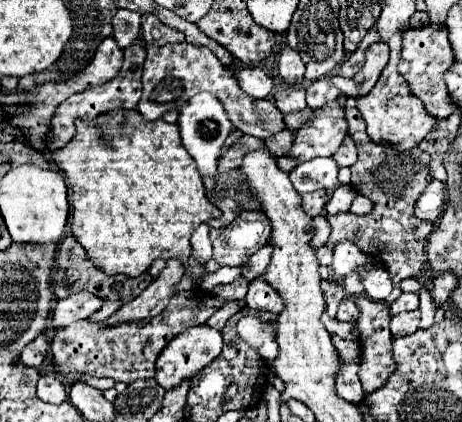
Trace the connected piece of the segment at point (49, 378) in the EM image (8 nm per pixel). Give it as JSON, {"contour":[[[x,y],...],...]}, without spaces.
{"contour":[[[40,375],[38,397],[46,403],[62,403],[66,401],[66,389],[54,375]]]}

